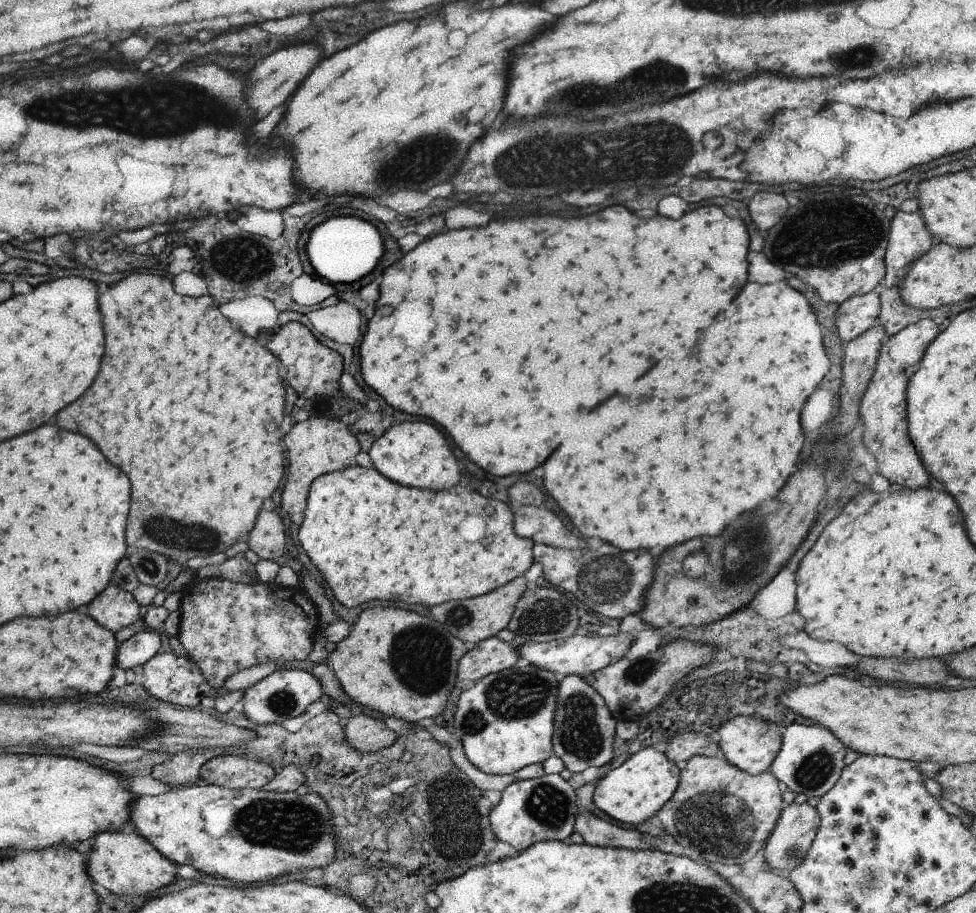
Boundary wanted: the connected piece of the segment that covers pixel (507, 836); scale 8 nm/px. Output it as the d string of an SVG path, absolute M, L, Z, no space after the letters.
M547 774L541 778L517 780L517 782L507 784L499 792L499 800L487 812L487 822L489 822L489 830L495 836L495 840L501 840L501 842L513 846L517 852L521 852L523 848L527 848L529 844L535 844L535 842L549 842L549 840L565 842L571 836L571 832L575 830L577 814L579 814L579 806L577 806L577 798L575 798L571 784L563 782L557 774Z

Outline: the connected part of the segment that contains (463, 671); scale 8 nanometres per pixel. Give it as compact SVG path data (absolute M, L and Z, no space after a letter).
M487 638L471 646L467 654L461 656L457 666L457 680L479 682L483 676L503 672L519 660L519 650L515 642L503 642L499 638Z

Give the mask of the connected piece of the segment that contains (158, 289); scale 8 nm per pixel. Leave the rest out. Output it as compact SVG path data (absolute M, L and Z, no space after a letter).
M159 276L121 278L97 296L97 308L105 338L99 372L79 400L57 412L57 426L87 436L129 478L131 500L125 524L129 548L155 552L179 566L187 558L223 554L241 532L249 534L263 498L271 496L283 474L277 430L283 386L273 374L273 356L253 338L235 332L209 296L181 300Z

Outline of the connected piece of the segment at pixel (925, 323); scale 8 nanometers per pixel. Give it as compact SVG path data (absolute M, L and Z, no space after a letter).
M925 318L911 326L905 326L891 338L885 338L885 344L879 350L877 366L873 372L871 382L867 384L867 390L859 404L859 422L863 424L863 438L865 450L875 456L879 464L879 476L887 478L891 484L899 484L905 488L921 488L927 486L929 476L909 440L907 430L907 384L911 376L919 368L919 360L927 346L937 338L939 328L935 320Z

